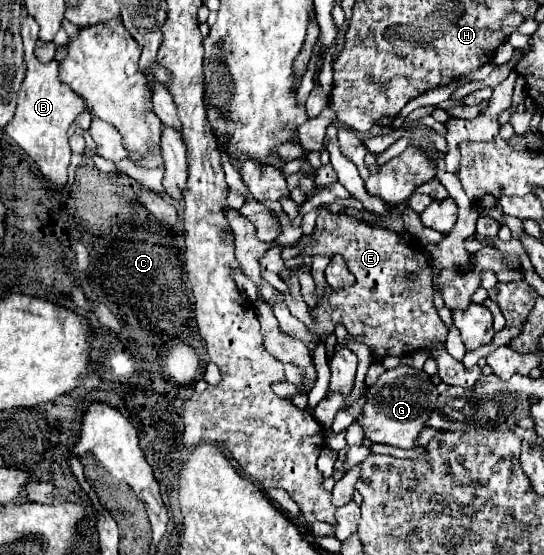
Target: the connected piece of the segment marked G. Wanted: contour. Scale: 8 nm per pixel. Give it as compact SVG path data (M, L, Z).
M400 365L388 369L368 391L368 403L358 417L362 423L366 439L372 443L386 443L400 449L414 449L418 445L418 435L426 429L426 411L436 409L438 389L432 383L432 377L424 369Z

